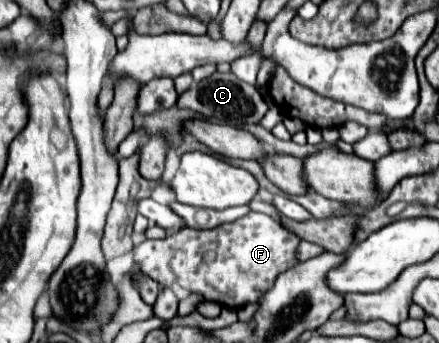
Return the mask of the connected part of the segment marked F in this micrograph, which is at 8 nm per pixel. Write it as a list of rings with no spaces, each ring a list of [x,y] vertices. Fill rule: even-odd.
[[[250,212],[248,216],[230,224],[220,224],[218,228],[166,230],[165,238],[144,240],[138,244],[134,248],[134,262],[140,264],[142,272],[160,286],[176,282],[190,292],[202,294],[206,300],[238,310],[248,302],[256,302],[258,296],[274,284],[278,272],[298,264],[298,244],[298,236],[286,232],[274,218]],[[206,258],[211,259],[206,261]]]

